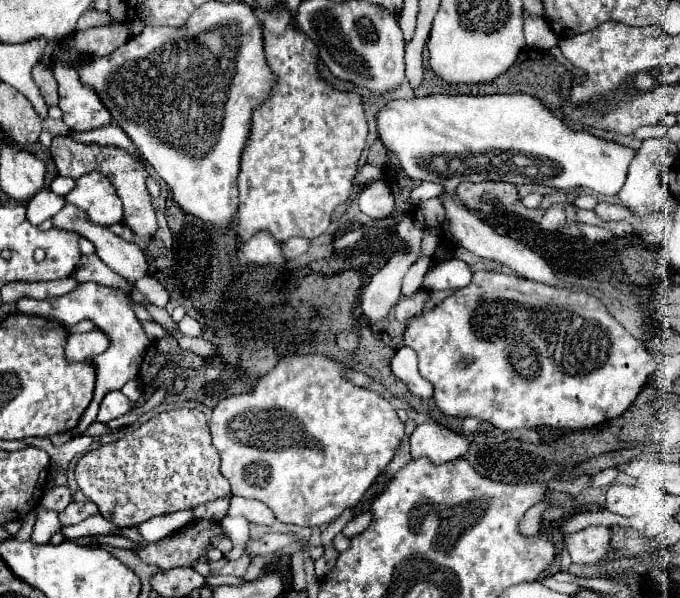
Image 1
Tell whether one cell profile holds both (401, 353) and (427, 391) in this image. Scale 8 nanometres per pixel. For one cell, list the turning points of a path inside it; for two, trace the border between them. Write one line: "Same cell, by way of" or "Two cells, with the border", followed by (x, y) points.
Same cell, by way of (425, 389)

